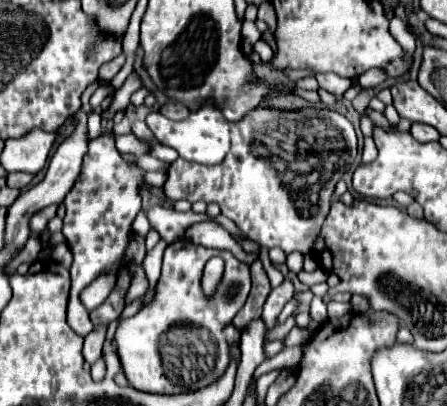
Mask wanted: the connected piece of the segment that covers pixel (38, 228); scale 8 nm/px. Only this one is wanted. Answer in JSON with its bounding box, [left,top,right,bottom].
[30,204,58,232]

